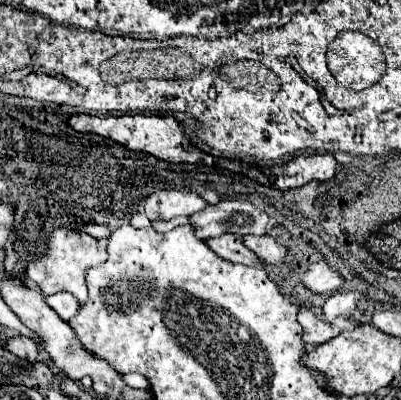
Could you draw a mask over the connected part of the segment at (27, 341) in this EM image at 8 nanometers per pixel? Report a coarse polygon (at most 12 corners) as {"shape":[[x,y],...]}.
{"shape":[[16,334],[6,340],[14,356],[38,360],[36,340]]}

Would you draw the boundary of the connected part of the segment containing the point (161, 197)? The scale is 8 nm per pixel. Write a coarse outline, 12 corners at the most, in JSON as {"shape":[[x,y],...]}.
{"shape":[[158,190],[146,198],[150,220],[172,220],[204,210],[188,190]]}

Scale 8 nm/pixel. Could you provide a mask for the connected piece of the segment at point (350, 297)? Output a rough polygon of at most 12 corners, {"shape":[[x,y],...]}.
{"shape":[[360,290],[334,292],[322,306],[330,324],[350,318],[362,298]]}

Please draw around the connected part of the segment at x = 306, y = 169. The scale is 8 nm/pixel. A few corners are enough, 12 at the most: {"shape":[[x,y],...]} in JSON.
{"shape":[[332,154],[299,156],[272,168],[272,187],[330,180],[340,170]]}

